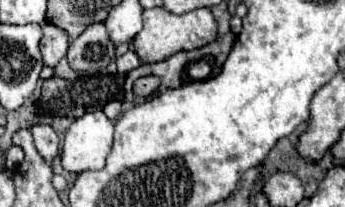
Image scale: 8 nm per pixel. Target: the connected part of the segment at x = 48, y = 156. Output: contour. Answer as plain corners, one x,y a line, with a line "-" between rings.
36,125
36,127
32,127
32,135
34,135
38,153
50,163
60,151
60,147
58,147
60,139
58,139
56,131
50,125

